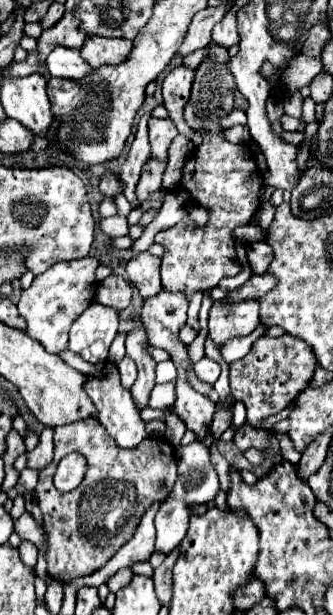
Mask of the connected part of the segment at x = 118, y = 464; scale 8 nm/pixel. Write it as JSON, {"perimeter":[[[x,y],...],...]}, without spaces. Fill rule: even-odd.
{"perimeter":[[[87,419],[83,423],[71,423],[67,427],[55,427],[55,459],[53,463],[39,473],[37,483],[37,501],[43,511],[43,525],[49,537],[49,549],[47,549],[47,573],[63,583],[69,583],[75,577],[85,577],[101,569],[119,547],[123,547],[135,533],[137,525],[141,523],[143,513],[155,503],[163,501],[167,497],[167,491],[171,491],[171,483],[177,479],[177,467],[173,457],[173,447],[163,437],[147,437],[135,451],[121,449],[115,439],[105,431],[105,427],[97,419]],[[79,451],[87,459],[87,475],[83,483],[69,491],[61,493],[53,487],[53,475],[59,465],[59,461],[65,457],[65,453]]]}

